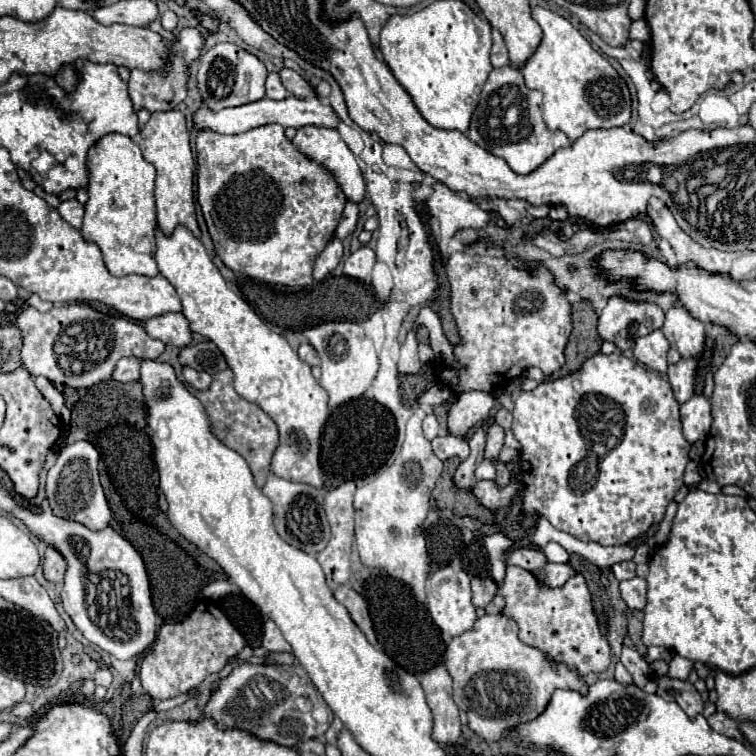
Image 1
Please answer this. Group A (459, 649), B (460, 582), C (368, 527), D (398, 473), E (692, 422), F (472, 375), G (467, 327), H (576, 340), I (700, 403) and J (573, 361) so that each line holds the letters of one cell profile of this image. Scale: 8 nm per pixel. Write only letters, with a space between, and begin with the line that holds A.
A
B
C D
E I
F G
H J

